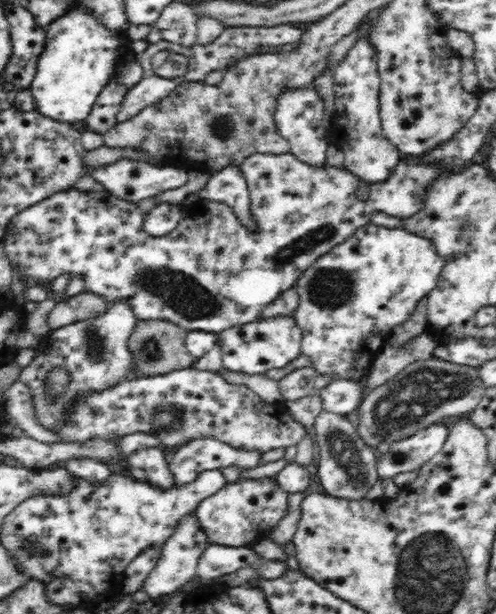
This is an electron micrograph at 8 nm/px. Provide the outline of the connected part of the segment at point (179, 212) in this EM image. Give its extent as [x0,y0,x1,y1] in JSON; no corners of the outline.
[143,204,189,237]

